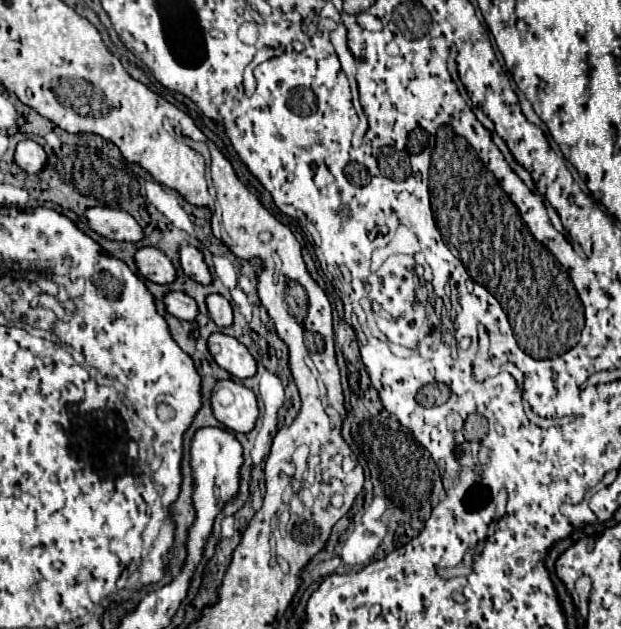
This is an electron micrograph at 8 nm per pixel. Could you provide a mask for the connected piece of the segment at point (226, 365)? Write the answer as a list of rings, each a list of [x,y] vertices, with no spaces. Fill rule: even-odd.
[[[216,332],[208,338],[208,350],[212,352],[212,358],[232,376],[232,378],[252,378],[256,374],[256,358],[250,354],[250,350],[240,344],[236,338]]]

